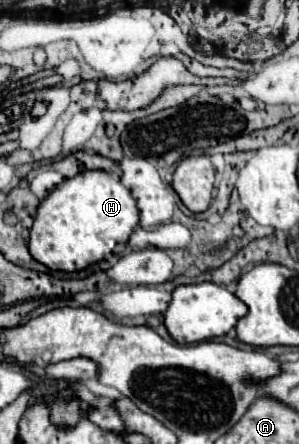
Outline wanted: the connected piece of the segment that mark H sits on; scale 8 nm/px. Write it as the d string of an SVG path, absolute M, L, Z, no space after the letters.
M84 171L72 179L64 179L38 207L38 215L30 229L28 247L32 257L54 271L82 271L84 267L102 261L114 251L118 243L126 243L134 227L138 225L138 207L132 193L120 183L118 175L106 171Z

